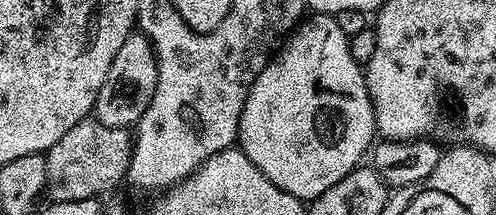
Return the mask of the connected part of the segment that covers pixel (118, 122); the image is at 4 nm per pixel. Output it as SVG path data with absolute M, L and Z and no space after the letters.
M135 31L116 51L116 59L112 59L112 67L108 67L108 75L96 95L93 116L108 127L121 129L133 126L144 115L148 103L152 103L152 95L156 91L158 78L158 60L154 47L145 33Z

